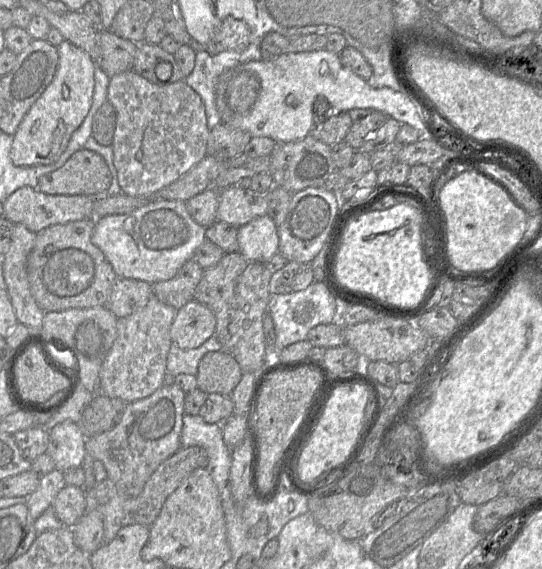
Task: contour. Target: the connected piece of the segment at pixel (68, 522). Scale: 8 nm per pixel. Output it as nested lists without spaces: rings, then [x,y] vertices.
[[[66,484],[56,496],[52,508],[64,527],[72,528],[85,514],[86,491]]]

